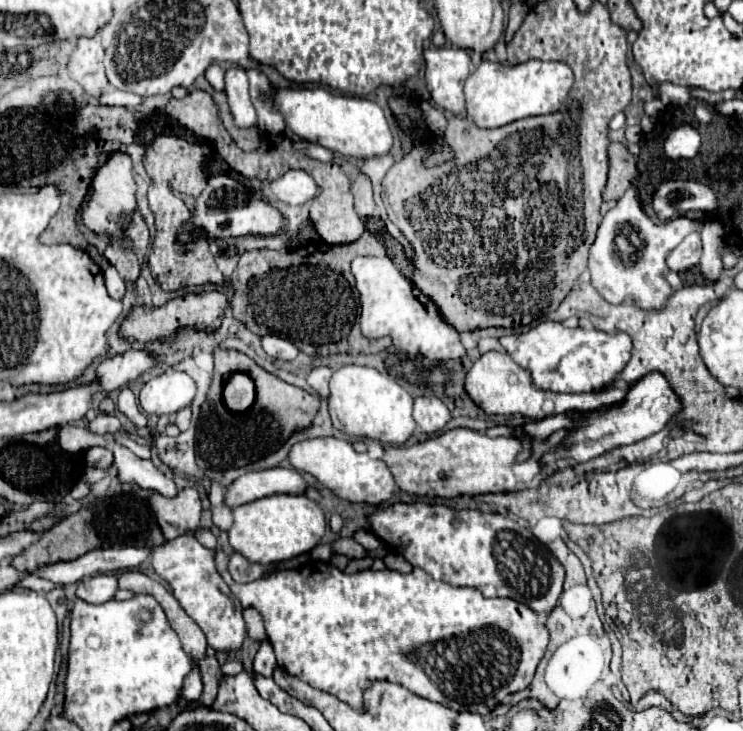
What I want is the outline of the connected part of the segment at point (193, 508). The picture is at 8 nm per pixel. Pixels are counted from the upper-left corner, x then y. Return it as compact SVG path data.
M139 486L133 488L133 494L151 502L151 510L167 540L195 532L200 526L202 503L195 488L185 488L175 498L165 498Z

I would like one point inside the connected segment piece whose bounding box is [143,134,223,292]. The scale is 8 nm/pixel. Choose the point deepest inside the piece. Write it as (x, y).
(171, 163)

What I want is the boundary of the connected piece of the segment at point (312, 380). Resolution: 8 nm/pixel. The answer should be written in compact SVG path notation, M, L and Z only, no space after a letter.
M315 368L311 370L311 374L307 376L309 386L321 396L321 398L329 398L329 378L331 378L333 370L331 368Z

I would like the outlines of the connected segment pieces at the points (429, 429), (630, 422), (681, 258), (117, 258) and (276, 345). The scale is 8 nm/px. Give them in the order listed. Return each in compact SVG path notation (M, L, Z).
M435 396L417 398L413 416L415 416L415 422L417 422L419 430L425 432L425 434L433 434L433 432L443 430L443 426L451 420L451 414L449 414L447 406Z
M657 370L643 376L623 398L621 406L603 406L599 410L587 412L583 418L577 420L577 430L569 430L567 434L567 446L557 448L553 452L547 452L543 456L545 472L551 474L557 468L557 460L569 460L575 458L575 462L587 462L595 456L601 456L613 448L635 444L643 438L649 438L651 434L657 434L663 430L679 412L683 410L681 398L671 390L665 374L659 374Z
M693 232L689 234L683 244L679 244L667 258L667 264L673 272L687 272L689 268L697 266L699 264L699 258L701 258L701 252L703 252L703 246L701 246L701 236L699 232Z
M109 246L105 250L105 258L111 262L111 266L115 266L119 270L119 274L125 278L125 282L135 286L135 282L137 282L137 278L141 274L141 264L139 264L133 250Z
M263 336L263 350L277 358L277 360L283 360L283 362L289 362L293 358L297 358L299 350L285 338L279 338L279 336Z

